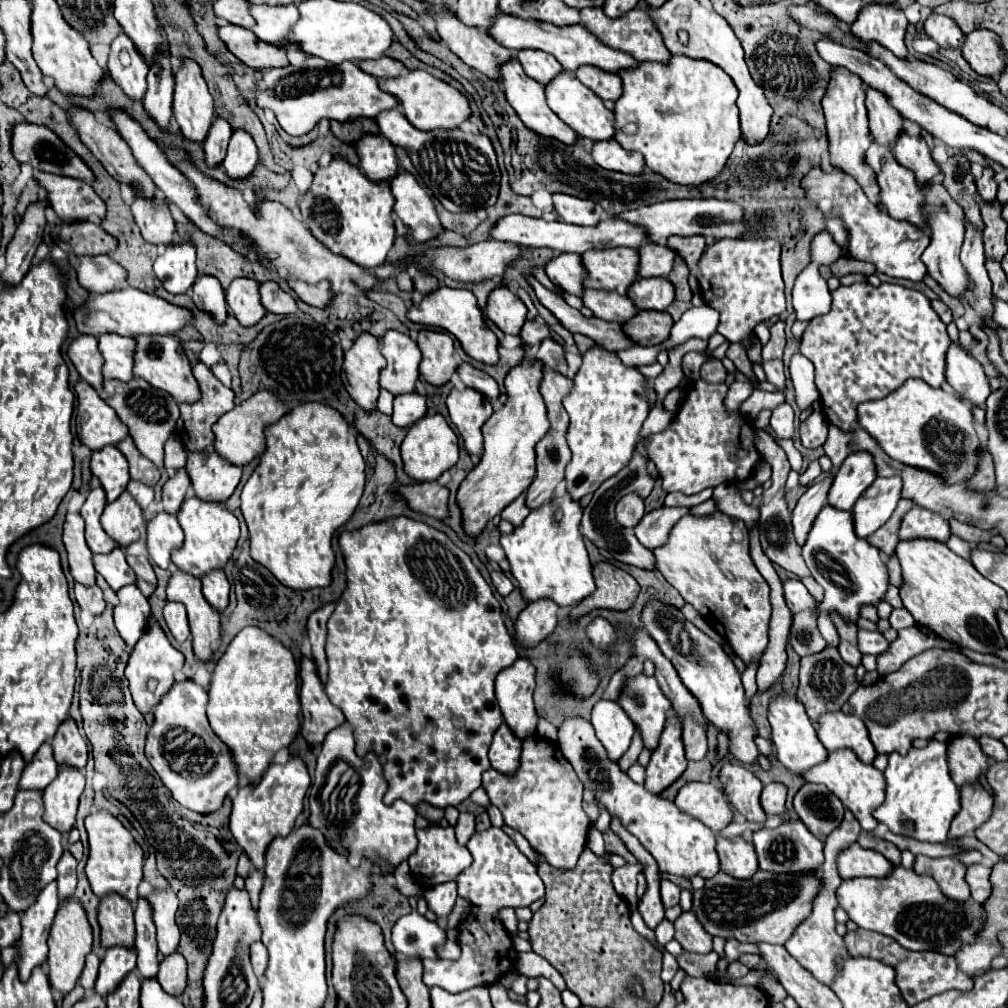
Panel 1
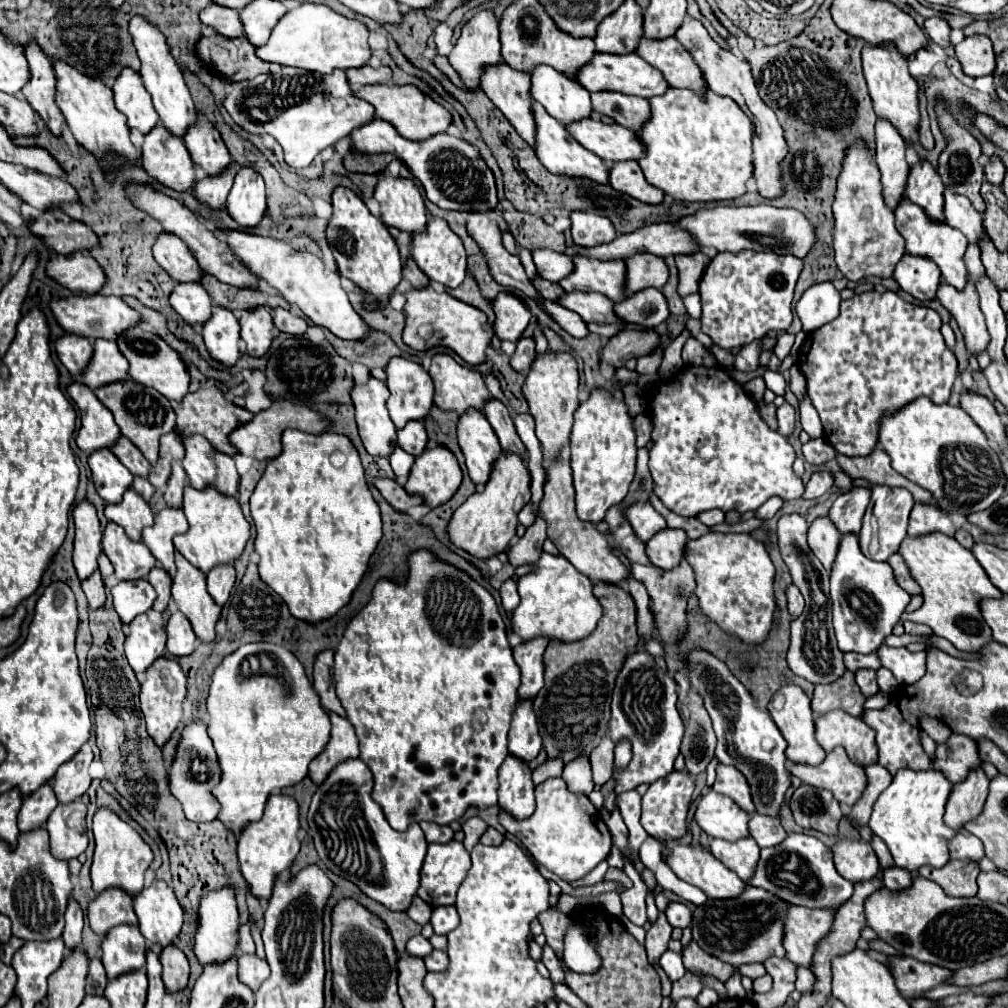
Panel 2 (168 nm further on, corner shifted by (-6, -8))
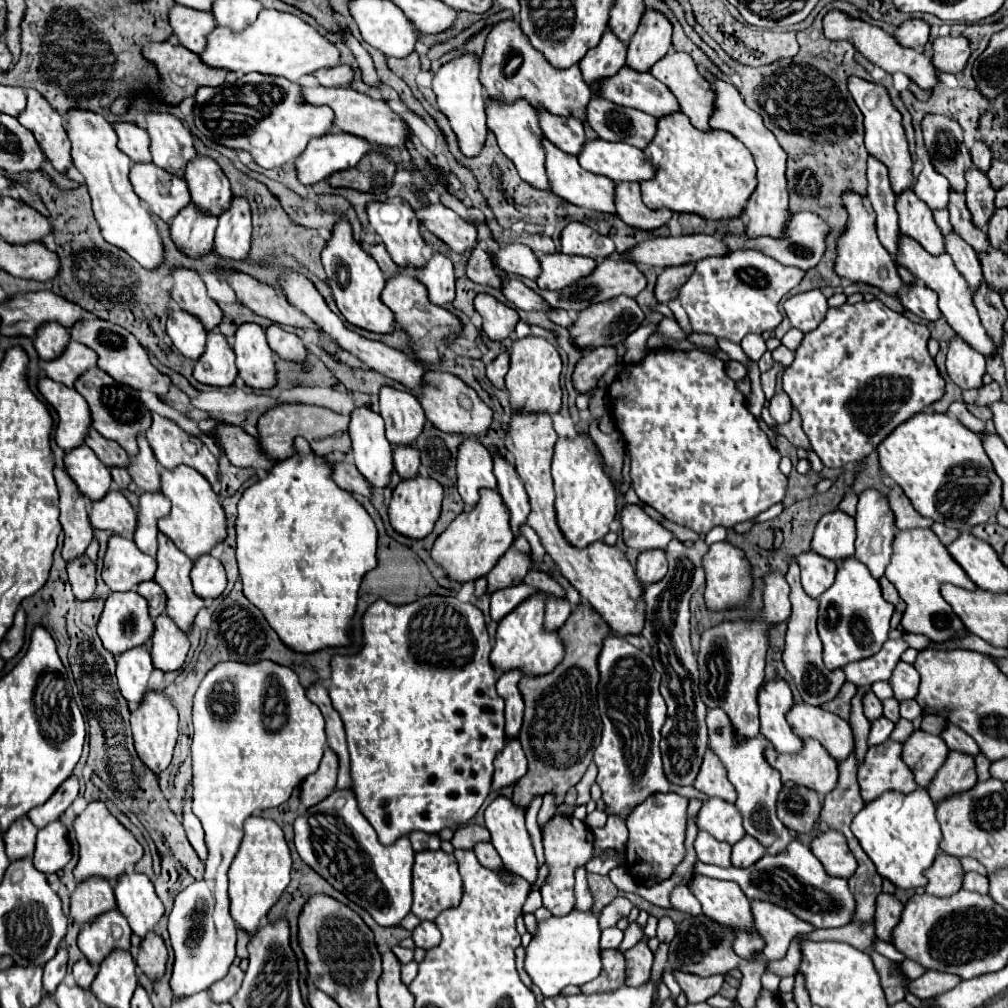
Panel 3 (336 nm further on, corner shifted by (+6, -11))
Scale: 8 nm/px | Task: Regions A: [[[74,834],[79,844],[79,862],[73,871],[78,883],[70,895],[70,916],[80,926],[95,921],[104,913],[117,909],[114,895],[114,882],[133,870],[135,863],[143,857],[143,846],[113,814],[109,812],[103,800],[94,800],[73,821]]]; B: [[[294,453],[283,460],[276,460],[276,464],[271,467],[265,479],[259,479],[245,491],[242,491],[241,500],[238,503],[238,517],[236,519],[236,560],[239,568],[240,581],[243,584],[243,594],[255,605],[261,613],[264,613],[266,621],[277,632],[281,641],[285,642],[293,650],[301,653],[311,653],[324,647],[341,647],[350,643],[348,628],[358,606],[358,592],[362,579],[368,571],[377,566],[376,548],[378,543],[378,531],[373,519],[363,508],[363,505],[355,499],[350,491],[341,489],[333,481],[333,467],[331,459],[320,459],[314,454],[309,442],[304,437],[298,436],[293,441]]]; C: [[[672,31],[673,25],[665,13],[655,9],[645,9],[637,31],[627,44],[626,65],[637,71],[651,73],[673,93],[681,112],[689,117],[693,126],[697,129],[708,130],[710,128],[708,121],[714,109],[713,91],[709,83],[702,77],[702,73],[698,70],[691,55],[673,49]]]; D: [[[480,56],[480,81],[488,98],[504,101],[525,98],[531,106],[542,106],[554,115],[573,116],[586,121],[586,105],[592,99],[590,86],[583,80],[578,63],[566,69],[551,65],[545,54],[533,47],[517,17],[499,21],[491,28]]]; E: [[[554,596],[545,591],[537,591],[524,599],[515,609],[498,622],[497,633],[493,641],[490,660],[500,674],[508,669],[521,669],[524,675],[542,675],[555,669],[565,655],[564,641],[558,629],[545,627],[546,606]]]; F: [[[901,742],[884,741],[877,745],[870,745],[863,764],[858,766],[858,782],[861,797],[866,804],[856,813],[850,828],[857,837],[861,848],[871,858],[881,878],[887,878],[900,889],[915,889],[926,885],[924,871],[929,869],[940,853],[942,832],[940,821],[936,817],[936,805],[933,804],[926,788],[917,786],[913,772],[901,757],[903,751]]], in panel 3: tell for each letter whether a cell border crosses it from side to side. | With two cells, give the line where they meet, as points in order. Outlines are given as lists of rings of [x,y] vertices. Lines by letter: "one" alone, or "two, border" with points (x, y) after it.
A: two, border (112, 883), (101, 876), (90, 876), (78, 884)
B: one
C: two, border (672, 49), (669, 49), (657, 60), (648, 69), (648, 72)
D: one
E: one
F: two, border (918, 788), (906, 793), (889, 789), (869, 800), (866, 804)

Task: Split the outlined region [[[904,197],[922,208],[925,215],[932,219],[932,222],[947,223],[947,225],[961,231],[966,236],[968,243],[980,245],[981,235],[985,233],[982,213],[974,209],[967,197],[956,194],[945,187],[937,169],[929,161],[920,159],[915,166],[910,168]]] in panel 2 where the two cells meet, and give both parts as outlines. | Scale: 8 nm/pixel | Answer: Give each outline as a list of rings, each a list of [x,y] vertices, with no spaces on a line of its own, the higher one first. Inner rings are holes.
[[[920,159],[910,168],[904,197],[922,208],[932,222],[946,223],[943,213],[946,188],[937,169]]]
[[[946,188],[943,213],[947,225],[961,231],[966,236],[968,243],[980,245],[981,235],[985,233],[982,213],[974,209],[967,197]]]

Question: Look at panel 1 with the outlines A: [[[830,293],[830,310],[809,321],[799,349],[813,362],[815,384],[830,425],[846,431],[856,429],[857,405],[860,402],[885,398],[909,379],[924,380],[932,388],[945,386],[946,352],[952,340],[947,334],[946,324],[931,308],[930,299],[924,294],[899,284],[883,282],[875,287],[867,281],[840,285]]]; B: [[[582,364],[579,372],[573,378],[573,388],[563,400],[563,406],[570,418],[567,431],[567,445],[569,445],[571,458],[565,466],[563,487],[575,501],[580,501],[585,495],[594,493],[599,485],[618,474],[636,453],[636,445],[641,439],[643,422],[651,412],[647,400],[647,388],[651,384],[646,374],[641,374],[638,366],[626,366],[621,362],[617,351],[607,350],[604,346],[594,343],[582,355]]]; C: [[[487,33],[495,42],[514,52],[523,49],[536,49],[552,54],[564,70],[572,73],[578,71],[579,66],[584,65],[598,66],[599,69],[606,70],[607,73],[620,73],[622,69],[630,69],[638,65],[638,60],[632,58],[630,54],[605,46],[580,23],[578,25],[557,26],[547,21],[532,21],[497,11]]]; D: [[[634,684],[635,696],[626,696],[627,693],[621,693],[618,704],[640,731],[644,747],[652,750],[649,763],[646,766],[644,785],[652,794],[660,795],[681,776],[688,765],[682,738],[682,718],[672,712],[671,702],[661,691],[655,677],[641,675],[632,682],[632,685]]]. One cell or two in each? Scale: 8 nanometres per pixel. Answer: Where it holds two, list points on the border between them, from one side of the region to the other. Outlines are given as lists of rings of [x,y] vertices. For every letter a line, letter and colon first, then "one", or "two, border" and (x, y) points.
A: one
B: one
C: one
D: two, border (671, 712), (665, 718), (665, 725), (658, 736), (657, 744), (652, 750)

